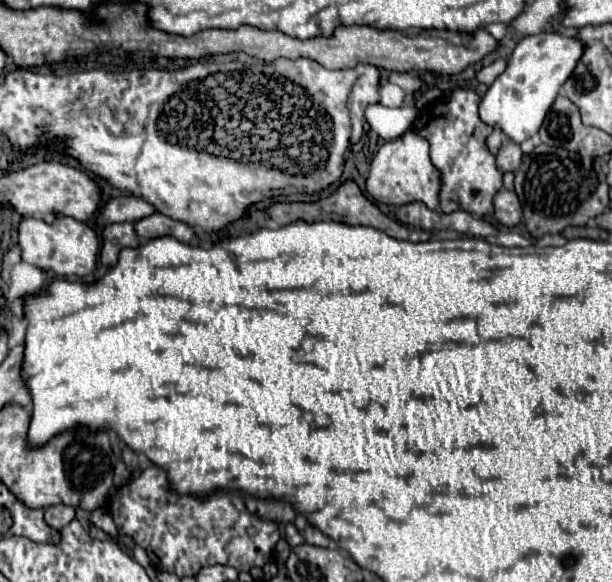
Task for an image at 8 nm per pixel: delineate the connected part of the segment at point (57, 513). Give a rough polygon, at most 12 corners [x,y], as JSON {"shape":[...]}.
{"shape":[[73,506],[45,508],[47,524],[65,528],[75,518]]}

